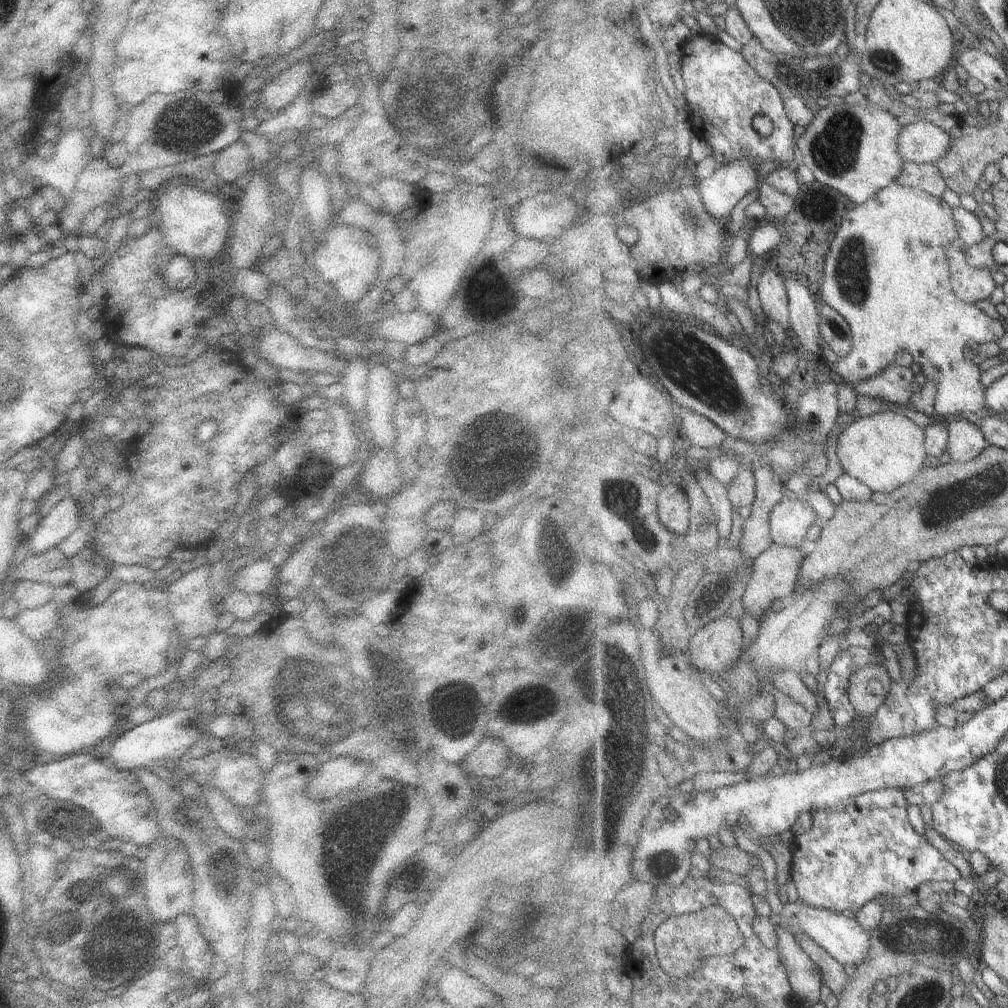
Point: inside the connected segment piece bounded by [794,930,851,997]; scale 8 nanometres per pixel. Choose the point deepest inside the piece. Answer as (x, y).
(834, 972)

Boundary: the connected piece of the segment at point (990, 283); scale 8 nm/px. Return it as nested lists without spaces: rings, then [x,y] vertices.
[[[962,237],[956,239],[949,247],[949,259],[955,293],[962,300],[976,303],[988,300],[998,288],[998,282],[994,280],[994,269],[977,267],[969,261],[969,248]]]

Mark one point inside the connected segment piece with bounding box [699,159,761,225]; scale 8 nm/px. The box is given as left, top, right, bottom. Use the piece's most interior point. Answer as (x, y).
(722, 192)

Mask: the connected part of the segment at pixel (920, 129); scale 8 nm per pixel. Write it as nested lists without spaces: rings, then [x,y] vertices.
[[[917,120],[905,125],[899,138],[905,162],[932,163],[941,159],[953,143],[952,135],[932,121]]]

